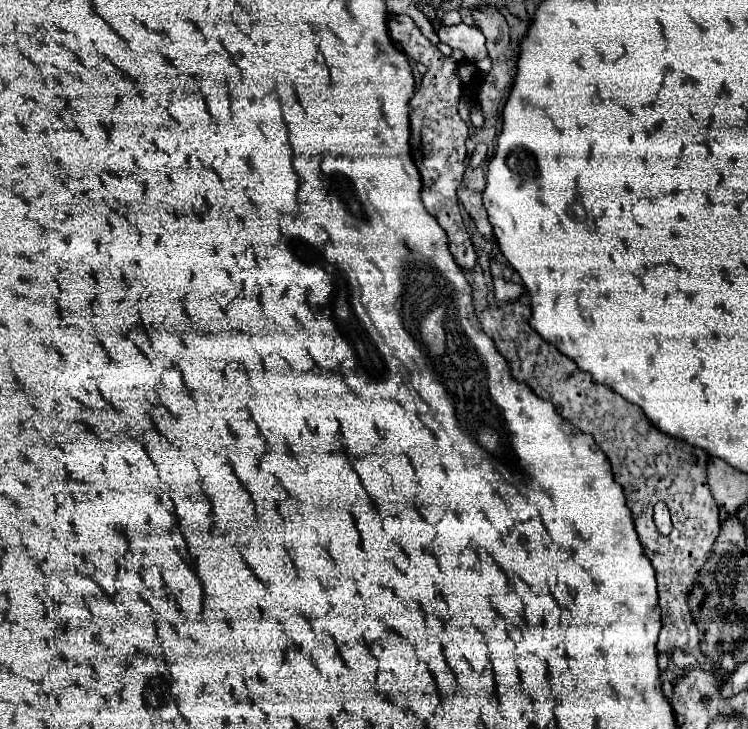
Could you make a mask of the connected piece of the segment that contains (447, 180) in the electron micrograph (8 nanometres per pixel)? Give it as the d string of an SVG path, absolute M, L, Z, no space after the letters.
M389 16L389 34L395 46L405 52L409 58L421 62L427 66L427 72L423 76L423 82L415 96L411 98L411 152L415 166L419 168L421 180L423 180L423 192L421 200L431 216L439 222L439 226L447 232L449 238L449 250L457 262L459 268L473 272L477 264L475 248L469 240L467 228L461 218L459 202L457 202L457 188L465 174L465 160L467 160L467 148L465 140L469 138L469 124L459 116L459 98L461 98L461 80L457 78L457 62L453 58L447 58L439 52L437 46L433 46L419 30L419 26L409 16Z

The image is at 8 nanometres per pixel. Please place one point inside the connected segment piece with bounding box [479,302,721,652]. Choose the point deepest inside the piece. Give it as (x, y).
(652, 467)

